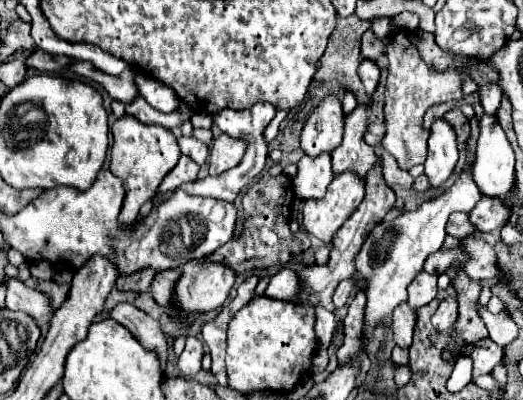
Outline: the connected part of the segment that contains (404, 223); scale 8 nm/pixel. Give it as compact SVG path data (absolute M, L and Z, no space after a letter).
M470 143L462 145L466 155L470 157L468 167L458 175L454 185L446 189L442 195L422 203L416 211L406 211L394 221L378 223L366 243L362 245L362 251L358 251L356 271L366 283L366 307L364 307L364 333L372 333L386 317L392 315L392 311L406 303L406 287L410 281L422 271L422 265L430 253L436 253L442 247L442 241L446 237L446 221L448 215L454 211L470 211L482 197L478 185L472 179L472 165L474 165L474 151L470 149Z

